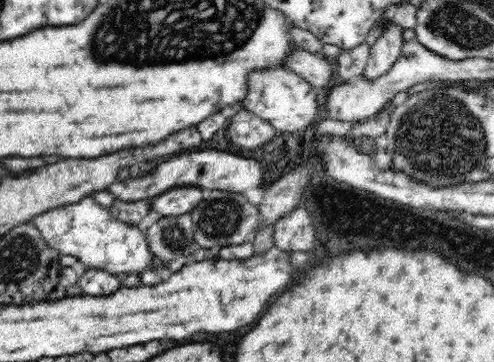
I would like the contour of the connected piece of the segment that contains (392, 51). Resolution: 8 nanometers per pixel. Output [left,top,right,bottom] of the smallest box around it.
[361,24,402,80]

